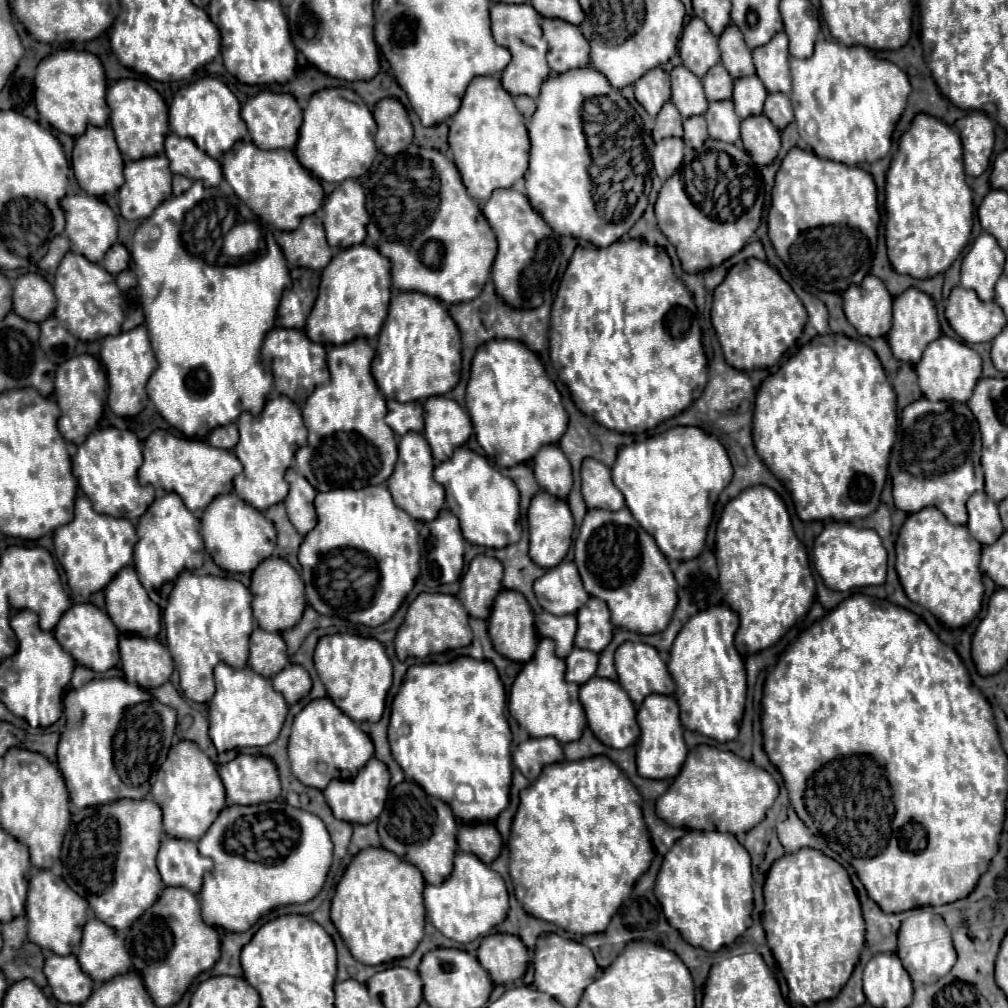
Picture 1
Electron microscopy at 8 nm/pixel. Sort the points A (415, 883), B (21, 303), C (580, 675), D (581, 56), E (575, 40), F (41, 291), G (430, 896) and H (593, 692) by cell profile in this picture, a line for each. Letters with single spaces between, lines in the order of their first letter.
A
B F
C
D E
G
H

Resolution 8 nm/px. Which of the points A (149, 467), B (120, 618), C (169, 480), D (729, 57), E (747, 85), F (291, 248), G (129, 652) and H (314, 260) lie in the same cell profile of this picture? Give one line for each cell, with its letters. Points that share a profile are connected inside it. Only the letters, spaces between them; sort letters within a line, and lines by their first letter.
A C
B
D
E
F H
G

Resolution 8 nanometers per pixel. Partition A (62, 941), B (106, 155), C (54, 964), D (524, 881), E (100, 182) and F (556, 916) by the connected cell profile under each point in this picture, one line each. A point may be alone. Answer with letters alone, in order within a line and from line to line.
A
B E
C
D F

